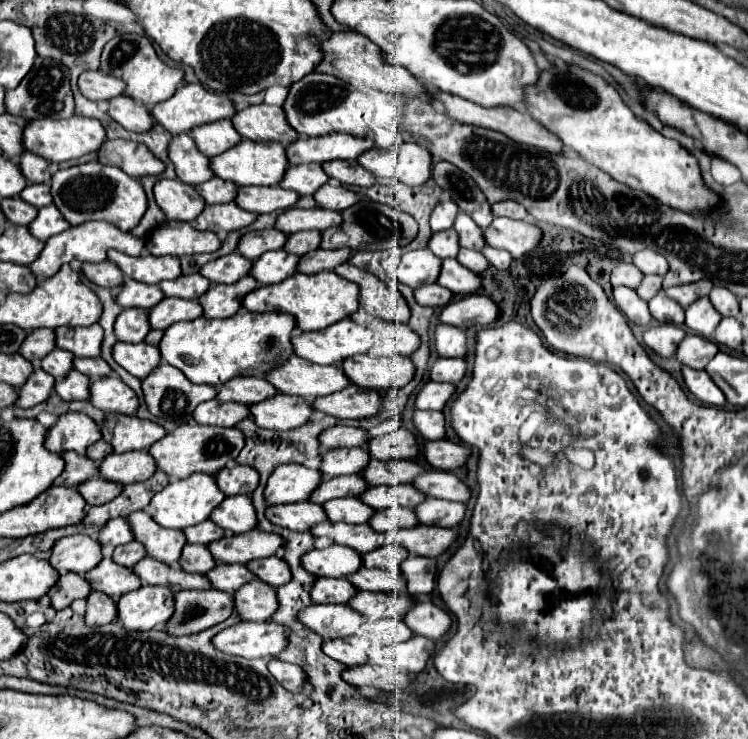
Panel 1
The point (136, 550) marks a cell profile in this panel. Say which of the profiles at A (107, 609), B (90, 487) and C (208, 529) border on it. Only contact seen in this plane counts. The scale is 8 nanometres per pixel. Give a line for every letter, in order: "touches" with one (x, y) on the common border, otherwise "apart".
A: apart
B: apart
C: apart

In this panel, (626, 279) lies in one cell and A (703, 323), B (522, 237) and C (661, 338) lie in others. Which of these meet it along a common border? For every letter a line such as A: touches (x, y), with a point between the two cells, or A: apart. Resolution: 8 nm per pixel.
A: apart
B: apart
C: apart

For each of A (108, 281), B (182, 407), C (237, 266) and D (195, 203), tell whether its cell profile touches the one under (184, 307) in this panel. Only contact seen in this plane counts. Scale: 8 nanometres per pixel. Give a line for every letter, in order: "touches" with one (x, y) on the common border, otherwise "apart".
A: apart
B: apart
C: apart
D: apart

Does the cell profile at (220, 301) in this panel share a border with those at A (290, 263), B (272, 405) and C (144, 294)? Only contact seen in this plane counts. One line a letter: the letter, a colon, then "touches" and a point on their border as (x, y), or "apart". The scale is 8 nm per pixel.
A: touches (255, 278)
B: apart
C: apart

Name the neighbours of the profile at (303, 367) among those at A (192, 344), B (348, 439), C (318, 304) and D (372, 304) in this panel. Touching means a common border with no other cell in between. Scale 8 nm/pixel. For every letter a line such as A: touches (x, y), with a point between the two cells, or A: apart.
A: touches (279, 365)
B: apart
C: apart
D: apart

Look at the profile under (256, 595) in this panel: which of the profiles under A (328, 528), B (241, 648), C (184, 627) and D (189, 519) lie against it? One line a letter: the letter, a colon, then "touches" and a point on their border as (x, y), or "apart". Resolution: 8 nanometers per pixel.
A: apart
B: touches (254, 621)
C: touches (233, 603)
D: apart

